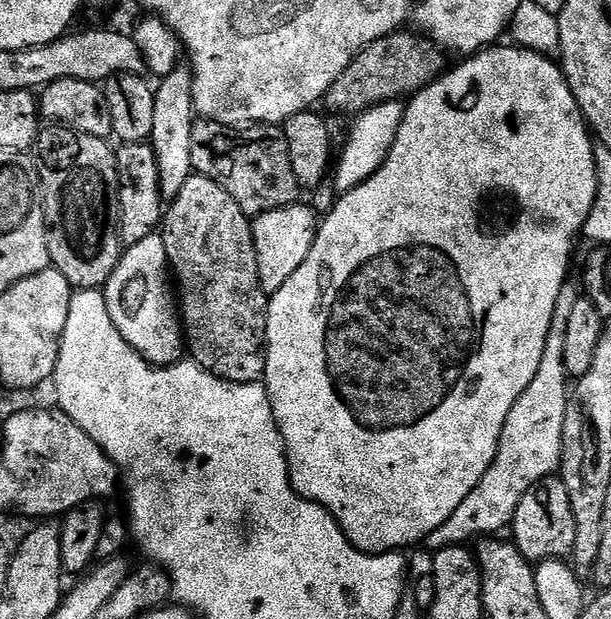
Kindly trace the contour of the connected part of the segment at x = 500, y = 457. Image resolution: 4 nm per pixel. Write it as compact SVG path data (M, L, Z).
M579 279L564 281L558 290L558 302L554 302L554 318L550 318L550 334L546 334L546 350L542 350L542 363L534 382L522 390L522 398L514 402L514 410L506 414L506 426L498 442L498 450L490 470L482 474L478 486L466 494L462 506L429 534L426 547L429 553L441 552L455 544L467 545L471 536L488 538L511 525L518 510L518 502L538 482L555 477L560 471L562 458L562 426L566 426L566 406L570 395L570 377L566 370L566 325L573 307L582 299Z

